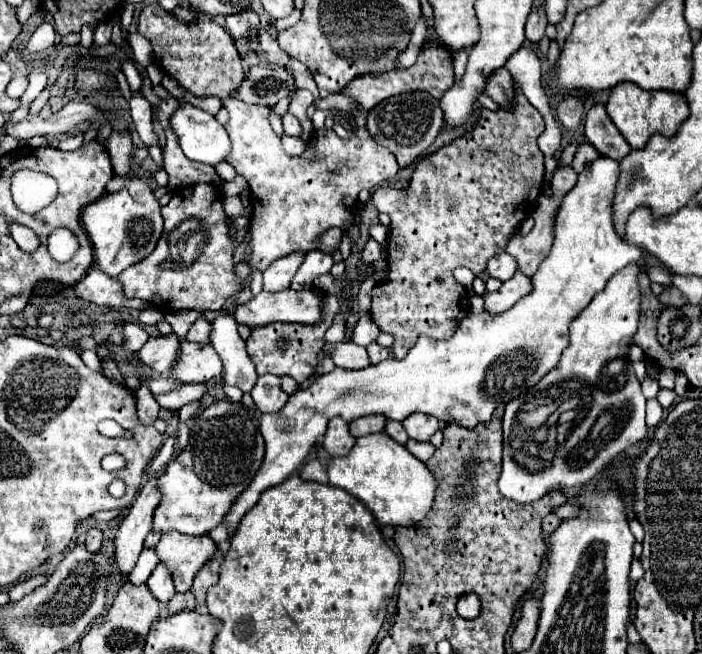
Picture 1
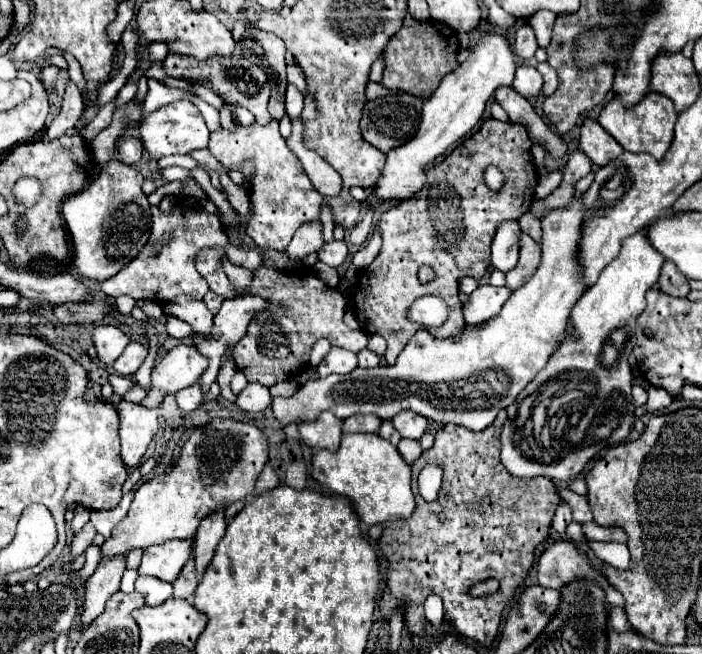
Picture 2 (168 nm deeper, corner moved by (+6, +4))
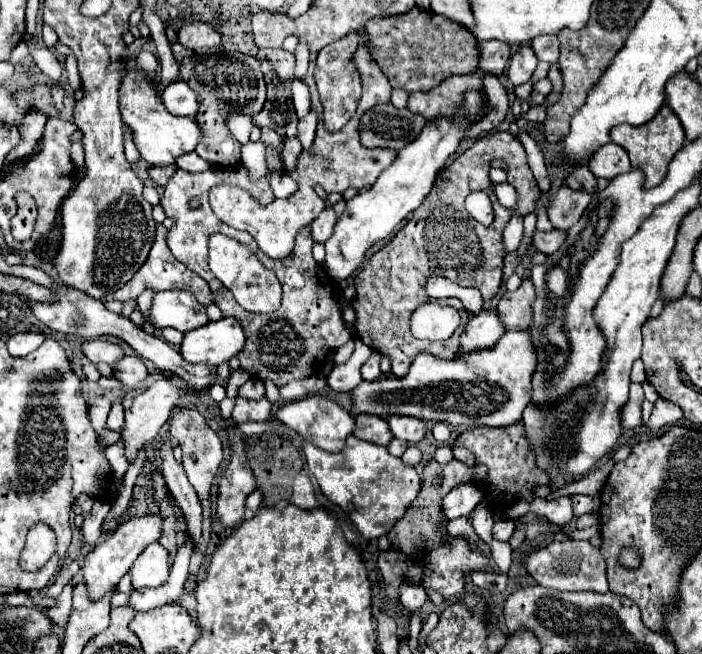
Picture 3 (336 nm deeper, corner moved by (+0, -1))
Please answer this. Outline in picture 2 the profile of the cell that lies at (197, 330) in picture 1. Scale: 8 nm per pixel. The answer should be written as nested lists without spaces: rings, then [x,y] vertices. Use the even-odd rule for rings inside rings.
[[[165,317],[165,327],[167,327],[167,333],[175,339],[187,339],[187,337],[193,335],[191,325],[177,319],[177,317]]]

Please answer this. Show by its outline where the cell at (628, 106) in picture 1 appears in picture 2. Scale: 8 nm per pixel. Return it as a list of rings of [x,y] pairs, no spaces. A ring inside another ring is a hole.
[[[649,91],[639,103],[625,107],[621,97],[613,97],[601,111],[599,115],[599,123],[603,125],[603,129],[607,129],[609,135],[613,135],[625,151],[647,151],[651,155],[655,155],[657,159],[661,155],[667,153],[671,141],[673,141],[673,127],[677,121],[677,111],[673,107],[673,101],[661,93],[653,93]]]

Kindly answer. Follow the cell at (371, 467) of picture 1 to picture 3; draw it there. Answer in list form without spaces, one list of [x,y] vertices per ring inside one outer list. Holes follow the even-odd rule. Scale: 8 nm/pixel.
[[[353,434],[347,438],[347,446],[337,452],[337,454],[331,454],[331,452],[325,452],[317,446],[313,446],[311,442],[303,442],[303,454],[305,454],[305,460],[307,460],[307,468],[309,472],[317,478],[319,486],[321,486],[321,492],[337,506],[341,506],[341,510],[345,514],[349,514],[349,518],[353,520],[353,524],[357,526],[357,530],[365,536],[365,538],[379,538],[383,534],[387,534],[395,522],[399,518],[403,518],[409,502],[413,502],[421,490],[421,478],[419,474],[415,472],[415,468],[407,466],[401,458],[395,458],[387,452],[387,448],[383,446],[375,446],[375,444],[369,444],[369,442],[363,442],[359,438],[355,438]]]

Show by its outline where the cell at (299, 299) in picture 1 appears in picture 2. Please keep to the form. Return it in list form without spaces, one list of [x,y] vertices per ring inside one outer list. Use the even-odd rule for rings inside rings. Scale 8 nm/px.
[[[239,295],[239,297],[233,297],[233,299],[225,299],[219,313],[215,315],[215,331],[213,331],[213,339],[203,339],[203,337],[197,337],[193,335],[193,341],[195,345],[201,349],[201,353],[205,353],[209,357],[209,367],[205,371],[205,375],[201,375],[201,391],[203,395],[209,393],[209,387],[211,383],[217,379],[217,373],[219,373],[219,367],[221,367],[221,355],[225,353],[225,349],[229,345],[235,345],[245,333],[247,333],[247,327],[249,323],[253,321],[253,317],[263,311],[263,309],[269,309],[269,301],[259,297],[259,295]]]

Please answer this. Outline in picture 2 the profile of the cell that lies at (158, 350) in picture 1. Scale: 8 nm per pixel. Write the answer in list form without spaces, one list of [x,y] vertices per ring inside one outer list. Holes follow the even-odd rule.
[[[131,341],[131,343],[125,347],[125,351],[119,355],[119,359],[113,363],[113,369],[115,369],[117,373],[125,375],[125,377],[127,377],[127,375],[133,375],[133,373],[141,367],[141,363],[145,361],[147,353],[149,353],[149,349],[147,349],[143,343]]]

